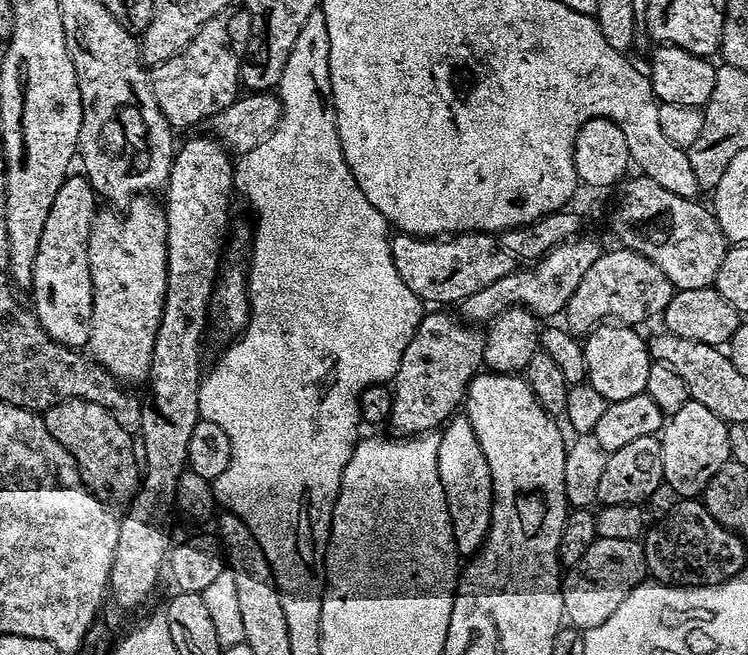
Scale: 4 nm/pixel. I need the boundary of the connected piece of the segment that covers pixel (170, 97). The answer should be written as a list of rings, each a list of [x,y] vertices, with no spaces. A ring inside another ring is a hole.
[[[205,26],[174,58],[155,65],[150,79],[156,105],[162,110],[173,129],[203,125],[214,114],[238,99],[241,57],[232,53],[228,45],[228,32],[217,26]]]

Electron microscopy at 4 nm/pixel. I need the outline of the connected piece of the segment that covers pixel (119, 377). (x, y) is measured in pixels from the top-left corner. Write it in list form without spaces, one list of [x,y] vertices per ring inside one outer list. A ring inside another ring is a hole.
[[[136,198],[123,209],[124,217],[119,220],[116,216],[95,217],[92,232],[88,235],[88,273],[92,279],[92,325],[90,326],[90,338],[86,348],[96,363],[102,367],[121,385],[133,386],[139,382],[147,381],[148,369],[152,367],[152,355],[154,354],[154,342],[160,325],[160,315],[164,309],[164,295],[166,294],[166,282],[168,281],[168,224],[164,221],[164,210],[159,203],[155,204],[152,198]]]

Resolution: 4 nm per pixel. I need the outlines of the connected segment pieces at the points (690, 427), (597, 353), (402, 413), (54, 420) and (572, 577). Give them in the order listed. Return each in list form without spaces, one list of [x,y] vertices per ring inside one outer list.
[[[691,398],[686,406],[682,406],[682,410],[667,417],[659,437],[664,463],[664,484],[672,487],[677,492],[675,495],[680,498],[699,497],[710,478],[714,478],[714,474],[718,474],[718,470],[722,470],[722,466],[732,459],[728,424],[718,418],[718,414],[702,406],[702,402]]]
[[[605,322],[592,329],[583,341],[584,361],[588,371],[586,380],[602,394],[602,398],[615,402],[622,398],[634,398],[644,391],[646,377],[650,375],[653,357],[648,357],[648,350],[637,329],[615,322]]]
[[[432,310],[421,316],[418,330],[406,346],[402,362],[398,362],[396,377],[390,382],[392,413],[388,415],[388,424],[397,437],[423,437],[447,424],[463,405],[469,382],[481,371],[484,332],[466,326],[463,319],[455,320],[448,312]]]
[[[67,400],[44,409],[46,430],[72,455],[89,492],[105,505],[127,505],[138,491],[138,456],[132,453],[133,437],[118,426],[102,406],[85,400]]]
[[[596,539],[590,546],[590,550],[586,550],[586,554],[582,554],[582,562],[578,562],[563,573],[560,593],[562,594],[565,621],[577,630],[602,626],[602,622],[606,622],[606,618],[610,618],[610,614],[614,614],[614,610],[618,610],[618,606],[622,606],[626,594],[630,594],[630,590],[634,590],[640,584],[645,583],[647,576],[648,567],[644,557],[644,546],[640,540]]]

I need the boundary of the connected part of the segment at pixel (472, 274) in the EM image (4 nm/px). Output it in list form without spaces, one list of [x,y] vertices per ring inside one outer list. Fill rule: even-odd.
[[[461,232],[447,238],[396,234],[390,243],[394,266],[402,274],[402,282],[414,290],[420,301],[432,306],[459,305],[470,294],[486,290],[490,282],[498,282],[498,278],[506,278],[518,268],[518,261],[498,247],[497,237],[486,232]]]

